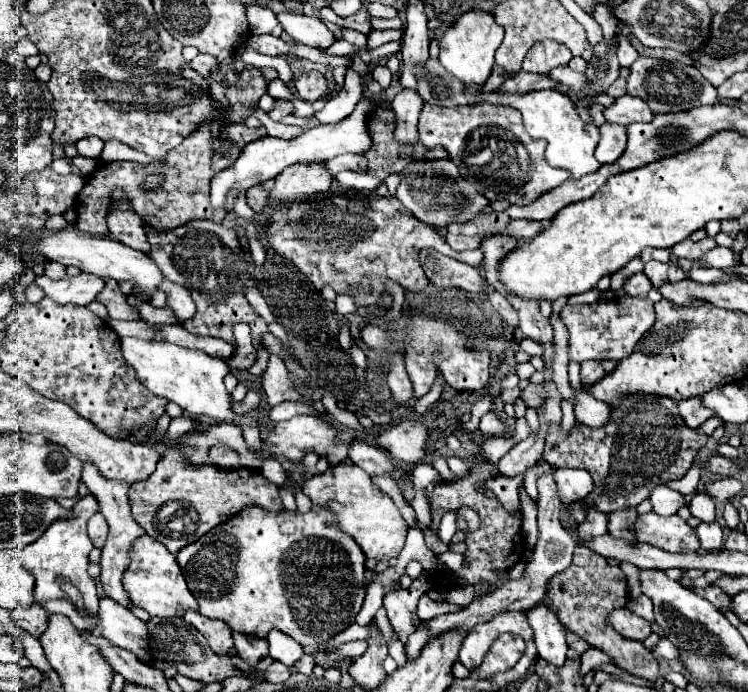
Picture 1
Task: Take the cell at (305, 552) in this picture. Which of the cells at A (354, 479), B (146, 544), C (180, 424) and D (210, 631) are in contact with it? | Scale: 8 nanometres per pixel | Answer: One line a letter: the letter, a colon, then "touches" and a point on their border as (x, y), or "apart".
A: touches (343, 529)
B: touches (186, 582)
C: apart
D: touches (215, 618)

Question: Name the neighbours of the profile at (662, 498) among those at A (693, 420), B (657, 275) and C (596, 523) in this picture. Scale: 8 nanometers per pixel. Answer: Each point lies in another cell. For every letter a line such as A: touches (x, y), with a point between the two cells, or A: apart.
A: apart
B: apart
C: apart

